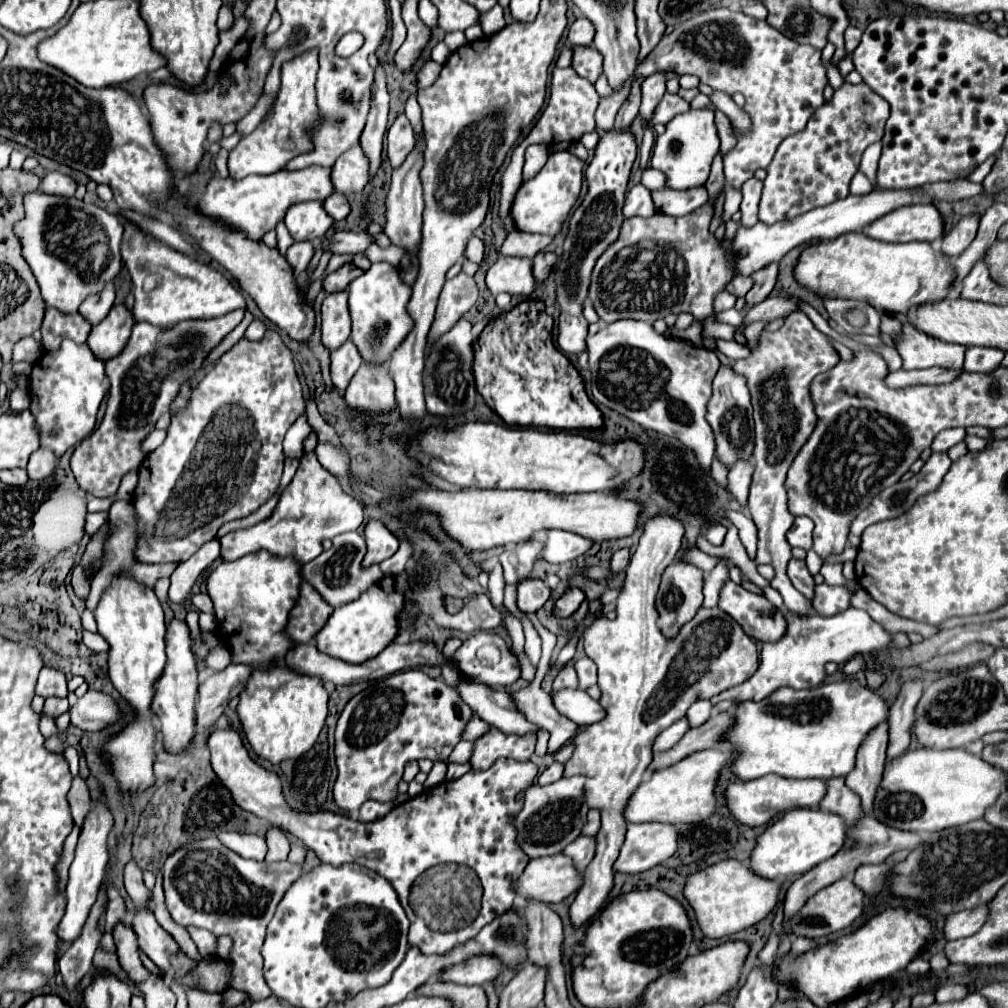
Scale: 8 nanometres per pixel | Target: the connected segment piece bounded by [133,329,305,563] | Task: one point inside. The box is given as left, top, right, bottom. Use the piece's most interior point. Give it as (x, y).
(222, 459)

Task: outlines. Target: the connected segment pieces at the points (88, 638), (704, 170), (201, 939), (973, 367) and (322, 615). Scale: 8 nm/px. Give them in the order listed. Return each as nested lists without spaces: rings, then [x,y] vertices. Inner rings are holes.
[[[83,631],[83,643],[95,651],[95,653],[101,653],[101,651],[107,651],[107,641],[99,635],[99,633],[89,633],[89,631]]]
[[[689,109],[677,115],[663,135],[657,137],[653,145],[651,167],[667,175],[667,185],[671,189],[689,189],[705,185],[711,169],[711,161],[719,151],[719,135],[713,121],[711,109]]]
[[[193,925],[187,927],[187,933],[195,941],[199,953],[203,957],[209,957],[209,955],[215,957],[215,935],[213,933],[207,933],[205,929],[199,929],[199,927],[193,927]]]
[[[967,347],[965,351],[965,371],[971,373],[993,373],[1001,367],[1003,351],[991,347]]]
[[[303,581],[299,605],[295,605],[289,615],[287,635],[295,643],[307,643],[321,631],[331,613],[333,609],[323,601],[323,597],[319,597],[319,593],[315,593],[315,589]]]

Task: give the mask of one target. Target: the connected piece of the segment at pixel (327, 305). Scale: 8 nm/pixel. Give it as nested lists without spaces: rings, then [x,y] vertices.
[[[347,291],[339,293],[329,293],[323,301],[321,307],[321,333],[323,333],[323,343],[331,351],[341,347],[347,337],[351,335],[351,317],[347,309]]]

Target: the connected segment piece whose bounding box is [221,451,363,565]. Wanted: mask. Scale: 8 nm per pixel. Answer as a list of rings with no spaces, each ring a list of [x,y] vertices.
[[[311,451],[299,459],[297,473],[281,493],[279,503],[273,509],[271,517],[267,517],[257,525],[237,529],[221,537],[221,559],[235,561],[259,549],[269,549],[271,553],[275,555],[279,553],[281,557],[293,555],[301,565],[305,565],[323,551],[325,539],[333,539],[335,535],[347,531],[357,531],[361,523],[363,523],[361,503],[339,487],[337,479],[317,461],[315,451]]]

